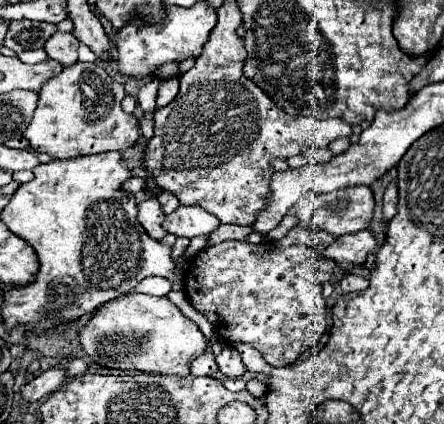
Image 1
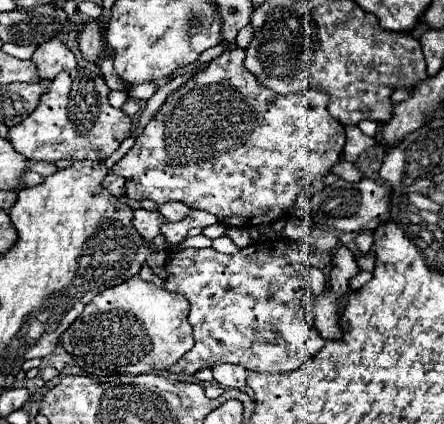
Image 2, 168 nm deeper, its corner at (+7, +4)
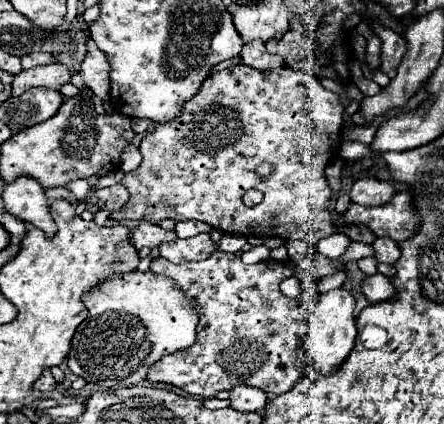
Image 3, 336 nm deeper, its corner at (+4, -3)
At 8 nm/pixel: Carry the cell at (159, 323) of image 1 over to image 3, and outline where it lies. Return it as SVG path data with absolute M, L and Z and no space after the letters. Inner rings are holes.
M135 270L131 274L111 276L103 280L103 284L97 284L95 288L91 288L83 296L83 304L89 310L89 318L77 326L67 364L73 374L85 378L91 384L101 386L103 390L119 390L119 388L135 386L137 382L145 380L147 370L161 356L189 348L195 340L197 312L193 304L179 288L175 288L175 282L171 278L155 274L151 270L149 272Z

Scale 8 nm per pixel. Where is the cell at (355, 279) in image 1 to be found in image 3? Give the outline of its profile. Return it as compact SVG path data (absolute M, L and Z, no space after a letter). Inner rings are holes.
M373 274L373 276L365 278L365 282L361 284L361 290L371 304L395 298L395 288L393 288L391 280L385 278L383 274Z

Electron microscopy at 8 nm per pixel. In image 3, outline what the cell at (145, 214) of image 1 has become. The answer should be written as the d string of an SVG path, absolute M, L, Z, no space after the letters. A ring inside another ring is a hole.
M141 222L135 230L133 230L133 234L131 234L131 242L133 242L133 246L137 248L137 250L141 250L141 248L155 248L155 246L159 246L159 244L163 244L163 242L167 242L167 240L171 240L169 236L167 236L167 230L163 230L161 226L157 226L157 224L147 224L147 222Z

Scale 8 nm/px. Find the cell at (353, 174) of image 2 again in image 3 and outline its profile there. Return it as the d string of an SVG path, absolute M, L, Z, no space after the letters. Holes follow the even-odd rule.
M359 178L355 180L351 192L351 202L361 206L383 206L389 204L395 196L395 188L389 182L377 178Z

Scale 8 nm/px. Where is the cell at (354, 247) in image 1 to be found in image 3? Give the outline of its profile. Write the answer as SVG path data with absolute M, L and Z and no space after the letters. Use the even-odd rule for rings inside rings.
M337 288L329 294L321 294L315 308L313 308L313 316L311 316L311 328L307 332L307 336L303 338L303 348L311 358L311 372L327 376L331 372L335 372L343 360L349 356L351 348L355 346L355 338L357 338L357 326L355 326L355 316L353 316L353 308L355 308L355 300L353 296L343 290Z

